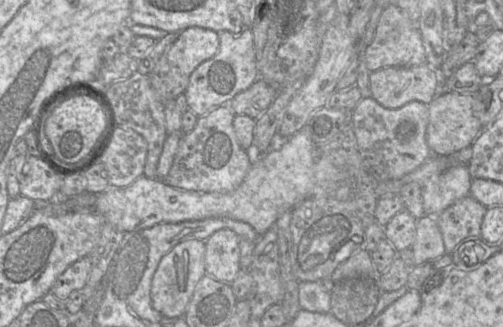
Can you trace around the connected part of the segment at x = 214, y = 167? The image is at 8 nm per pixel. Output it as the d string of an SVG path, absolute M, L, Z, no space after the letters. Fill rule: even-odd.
M227 104L200 116L193 130L183 133L164 181L175 188L201 192L228 192L239 186L252 161L237 140L233 128L234 117Z

